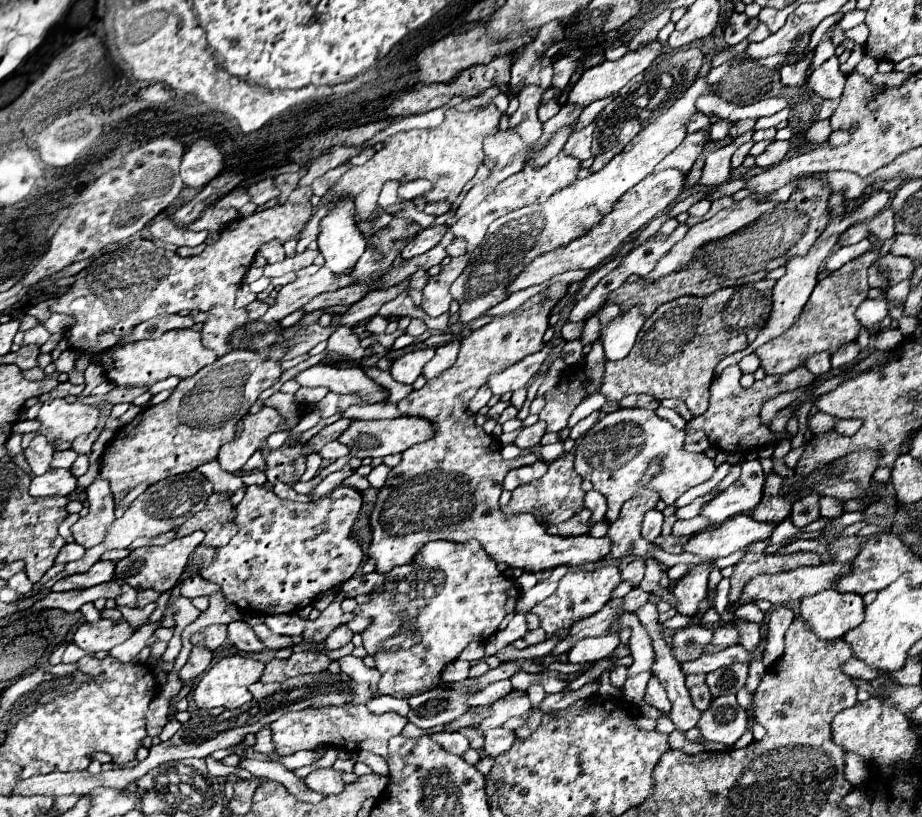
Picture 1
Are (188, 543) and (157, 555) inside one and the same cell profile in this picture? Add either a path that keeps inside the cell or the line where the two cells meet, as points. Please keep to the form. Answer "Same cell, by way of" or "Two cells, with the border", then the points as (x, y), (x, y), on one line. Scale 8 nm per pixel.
Same cell, by way of (173, 554)

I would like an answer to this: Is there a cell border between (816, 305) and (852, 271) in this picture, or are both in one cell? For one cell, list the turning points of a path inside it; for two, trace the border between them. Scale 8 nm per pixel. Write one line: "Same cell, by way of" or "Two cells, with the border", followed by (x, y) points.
Same cell, by way of (835, 288)

